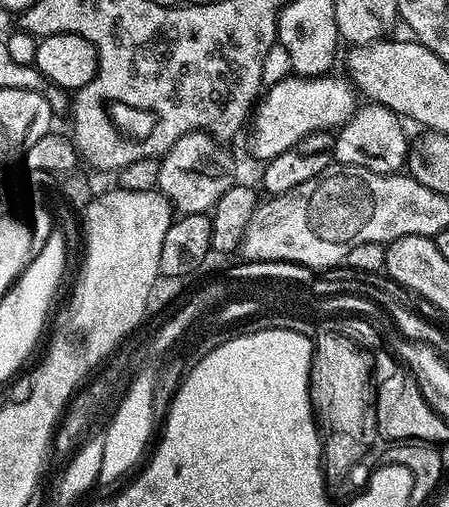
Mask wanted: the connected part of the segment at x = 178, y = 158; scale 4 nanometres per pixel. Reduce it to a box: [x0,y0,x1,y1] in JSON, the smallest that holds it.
[158,133,236,214]

